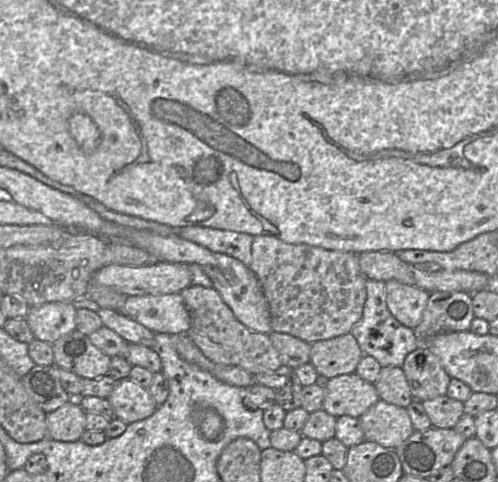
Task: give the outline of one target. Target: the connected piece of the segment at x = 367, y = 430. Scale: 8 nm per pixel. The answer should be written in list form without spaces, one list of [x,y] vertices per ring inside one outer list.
[[[379,399],[360,418],[365,440],[396,449],[415,431],[406,408]]]

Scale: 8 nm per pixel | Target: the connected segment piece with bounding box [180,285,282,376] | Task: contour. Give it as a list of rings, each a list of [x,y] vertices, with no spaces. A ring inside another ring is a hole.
[[[191,285],[183,289],[180,294],[190,313],[192,328],[226,349],[229,352],[231,365],[241,367],[253,376],[275,371],[282,366],[269,334],[251,331],[241,323],[214,288]]]

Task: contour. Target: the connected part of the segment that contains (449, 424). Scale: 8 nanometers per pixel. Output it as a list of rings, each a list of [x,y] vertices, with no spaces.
[[[447,395],[421,401],[434,428],[454,428],[464,414],[464,404]]]

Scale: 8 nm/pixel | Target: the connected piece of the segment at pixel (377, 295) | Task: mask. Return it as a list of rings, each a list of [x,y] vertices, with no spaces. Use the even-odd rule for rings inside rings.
[[[367,279],[367,298],[362,317],[356,322],[351,333],[356,338],[364,355],[374,357],[381,367],[401,367],[406,356],[419,346],[414,329],[401,324],[388,310],[386,303],[386,282]]]

